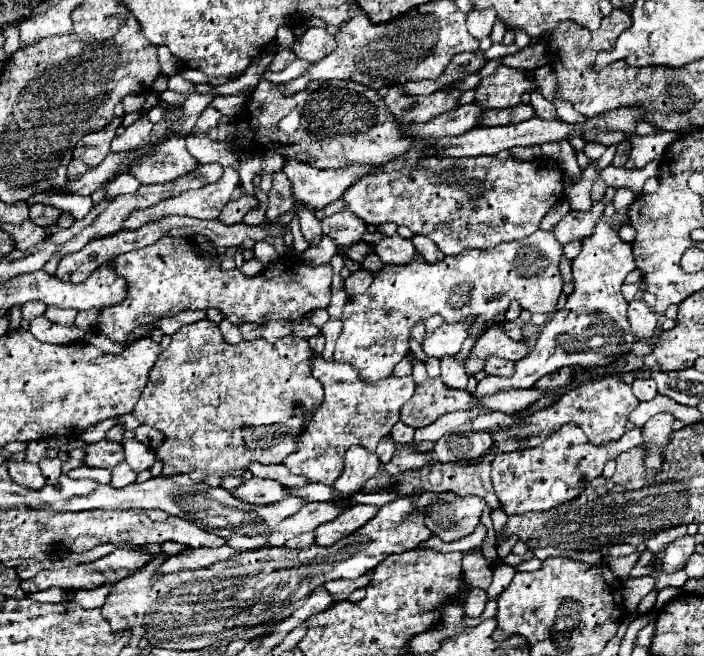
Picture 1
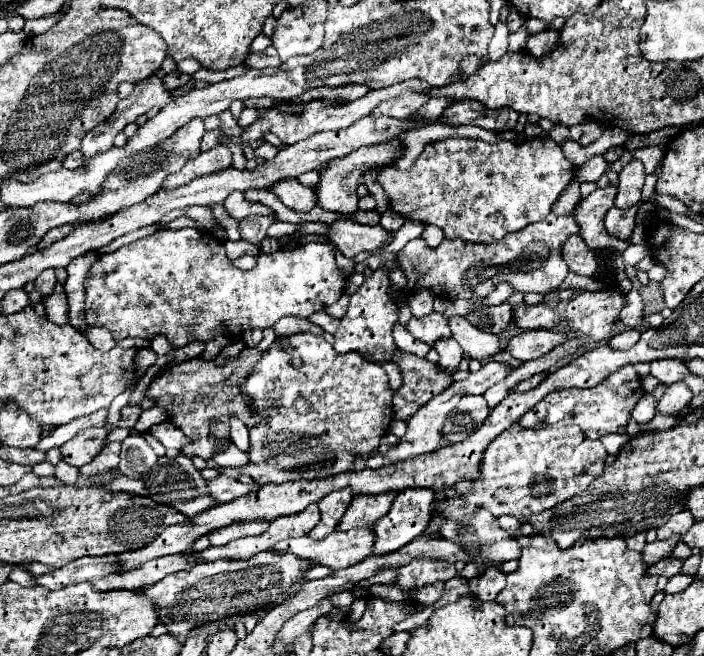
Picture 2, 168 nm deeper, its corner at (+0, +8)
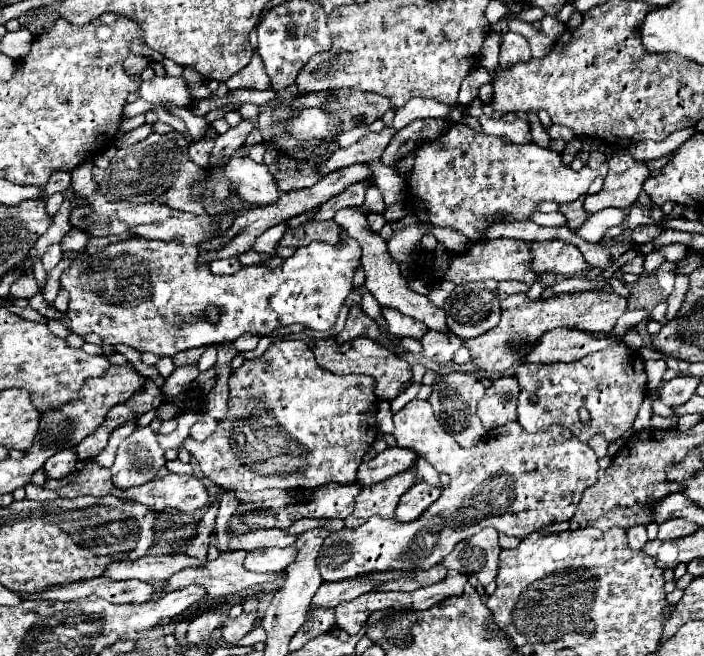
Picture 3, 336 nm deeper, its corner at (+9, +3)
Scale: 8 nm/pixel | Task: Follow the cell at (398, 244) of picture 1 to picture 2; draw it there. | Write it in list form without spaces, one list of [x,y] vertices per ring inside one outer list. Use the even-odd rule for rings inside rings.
[[[339,220],[331,224],[329,232],[331,242],[345,258],[355,258],[359,252],[377,252],[383,244],[393,238],[393,232],[385,230],[383,226],[363,226],[351,220]]]

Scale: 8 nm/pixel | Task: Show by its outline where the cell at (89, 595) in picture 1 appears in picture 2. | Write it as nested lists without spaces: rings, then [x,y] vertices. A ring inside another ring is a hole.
[[[173,554],[173,556],[163,556],[157,560],[151,560],[149,564],[143,564],[141,568],[129,570],[129,572],[119,572],[113,576],[105,576],[105,580],[97,580],[93,584],[95,590],[137,590],[137,588],[147,588],[151,584],[157,584],[163,580],[167,574],[179,572],[179,570],[189,570],[191,564],[185,560],[185,554]]]

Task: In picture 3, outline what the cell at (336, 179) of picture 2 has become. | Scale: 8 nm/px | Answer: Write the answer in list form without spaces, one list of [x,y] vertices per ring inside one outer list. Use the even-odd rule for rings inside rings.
[[[346,207],[346,209],[340,209],[334,217],[334,221],[346,231],[350,233],[350,237],[356,237],[356,241],[360,243],[362,247],[362,267],[366,271],[366,283],[364,287],[376,297],[376,301],[380,305],[386,305],[386,307],[394,307],[398,309],[400,313],[412,317],[412,319],[418,319],[422,323],[426,323],[430,329],[434,331],[442,331],[442,333],[448,333],[448,327],[446,327],[446,315],[440,307],[436,307],[428,297],[424,295],[418,295],[414,293],[410,287],[408,287],[408,281],[402,277],[400,273],[400,267],[398,263],[388,255],[388,249],[386,249],[386,241],[370,231],[368,227],[368,221],[366,221],[366,215],[362,215],[360,211],[352,209],[352,207]]]

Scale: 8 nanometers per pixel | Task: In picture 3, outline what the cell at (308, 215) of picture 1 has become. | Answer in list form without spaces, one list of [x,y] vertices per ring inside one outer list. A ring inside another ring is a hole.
[[[230,157],[228,161],[224,161],[224,173],[228,177],[228,181],[232,183],[232,189],[248,203],[252,205],[272,205],[278,199],[278,185],[274,181],[274,177],[270,175],[266,165],[254,163],[250,157]]]

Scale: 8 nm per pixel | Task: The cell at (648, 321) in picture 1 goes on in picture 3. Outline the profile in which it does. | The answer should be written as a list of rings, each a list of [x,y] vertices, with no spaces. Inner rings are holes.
[[[576,291],[552,295],[548,299],[530,299],[526,293],[510,295],[502,301],[502,319],[496,329],[482,333],[476,339],[464,341],[464,347],[470,351],[472,361],[482,371],[506,371],[512,365],[520,363],[520,357],[540,341],[540,337],[556,327],[570,327],[590,333],[612,333],[616,321],[626,311],[626,299],[616,293],[606,291]]]

